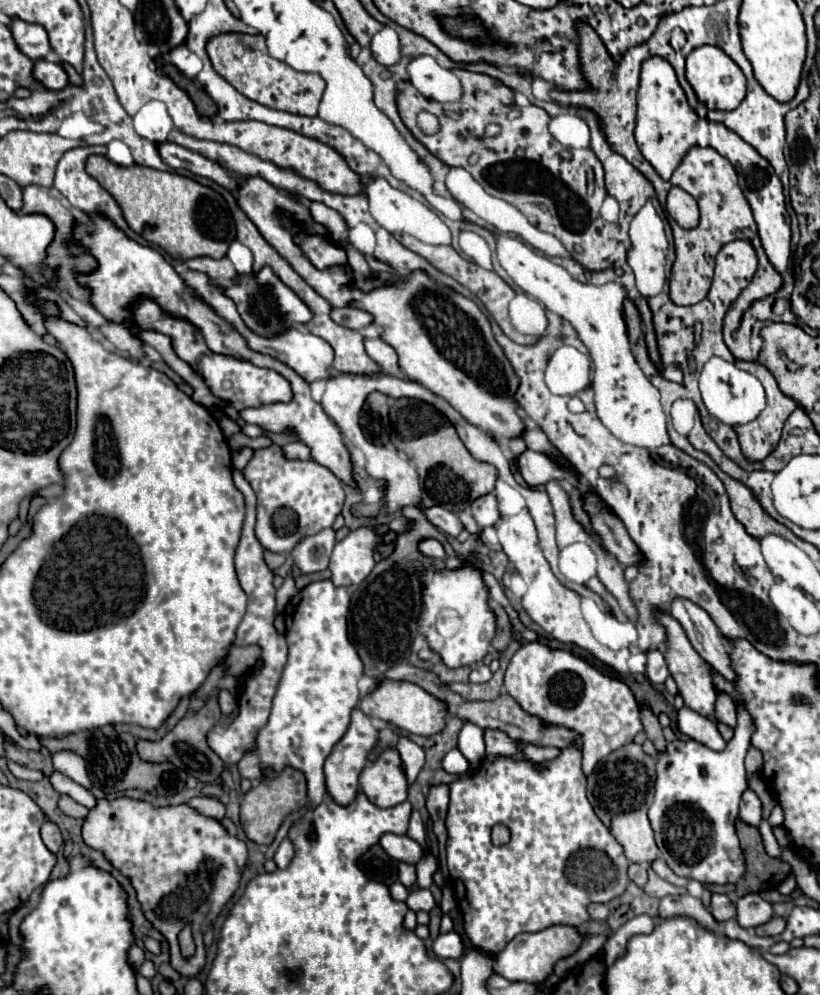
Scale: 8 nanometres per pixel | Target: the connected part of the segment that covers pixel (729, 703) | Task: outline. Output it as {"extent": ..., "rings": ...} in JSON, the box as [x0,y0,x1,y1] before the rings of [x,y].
{"extent":[716,692,736,726],"rings":[[[718,692],[716,720],[724,722],[728,726],[736,726],[736,704],[734,704],[734,700],[726,692]]]}

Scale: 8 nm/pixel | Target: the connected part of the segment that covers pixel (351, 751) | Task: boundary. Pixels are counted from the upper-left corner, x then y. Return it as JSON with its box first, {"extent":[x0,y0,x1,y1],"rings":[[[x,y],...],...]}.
{"extent":[324,708,378,806],"rings":[[[360,708],[352,710],[352,720],[346,730],[346,734],[338,740],[338,744],[332,748],[330,756],[324,762],[324,776],[326,776],[326,792],[332,796],[332,800],[340,806],[348,806],[356,800],[360,794],[360,772],[364,770],[370,752],[378,744],[378,728],[376,724],[360,712]]]}

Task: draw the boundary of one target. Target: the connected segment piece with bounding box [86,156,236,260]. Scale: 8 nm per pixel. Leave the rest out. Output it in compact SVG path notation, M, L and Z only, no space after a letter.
M90 156L86 172L116 198L124 210L124 218L132 230L142 234L150 244L158 244L176 260L196 256L222 258L236 238L232 214L224 198L208 186L202 186L174 172L156 172L144 166L118 166L106 156Z

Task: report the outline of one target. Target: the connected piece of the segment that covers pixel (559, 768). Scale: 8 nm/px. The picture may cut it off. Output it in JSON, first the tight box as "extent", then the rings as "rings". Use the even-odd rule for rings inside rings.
{"extent":[446,748,628,954],"rings":[[[566,748],[562,750],[562,754],[552,760],[552,762],[544,762],[544,772],[538,774],[538,770],[530,764],[530,762],[514,762],[508,758],[500,758],[494,762],[484,760],[480,764],[480,768],[468,776],[468,778],[458,778],[456,782],[450,784],[450,806],[448,806],[448,814],[446,814],[446,830],[448,830],[448,842],[446,842],[446,856],[448,856],[448,870],[450,876],[454,880],[454,890],[458,892],[460,898],[460,906],[462,906],[462,918],[464,918],[464,934],[470,940],[470,944],[476,950],[482,950],[486,954],[498,954],[506,948],[506,944],[522,934],[522,932],[540,932],[552,924],[570,924],[570,926],[582,926],[590,916],[586,912],[588,904],[592,902],[610,902],[618,896],[624,894],[626,886],[628,886],[628,858],[624,856],[624,850],[620,848],[618,840],[612,836],[610,828],[596,816],[594,808],[590,806],[588,798],[586,798],[586,776],[580,770],[580,760],[582,760],[582,752],[578,752],[576,748]],[[502,824],[510,830],[510,842],[506,846],[492,846],[490,842],[490,830],[492,826]]]}

